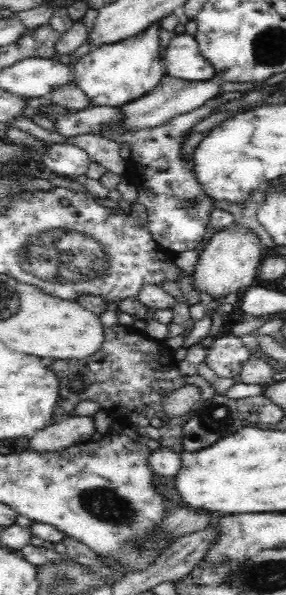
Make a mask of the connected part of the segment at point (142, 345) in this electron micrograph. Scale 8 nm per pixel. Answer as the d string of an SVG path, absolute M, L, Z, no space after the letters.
M133 325L103 326L103 334L104 341L99 351L80 358L80 361L76 359L46 361L48 369L52 369L56 377L60 377L60 401L56 401L56 409L62 409L64 413L73 413L80 397L68 391L69 381L66 379L68 375L82 373L88 383L86 401L98 401L100 407L107 411L116 422L123 426L129 425L137 435L147 436L147 441L152 445L170 447L172 451L181 453L183 451L182 427L188 421L188 417L195 414L195 408L184 413L182 417L168 417L161 408L161 399L179 387L196 385L201 393L201 399L195 404L198 406L206 403L215 394L214 387L198 374L181 374L178 370L178 361L174 359L174 349L147 334L140 334Z

